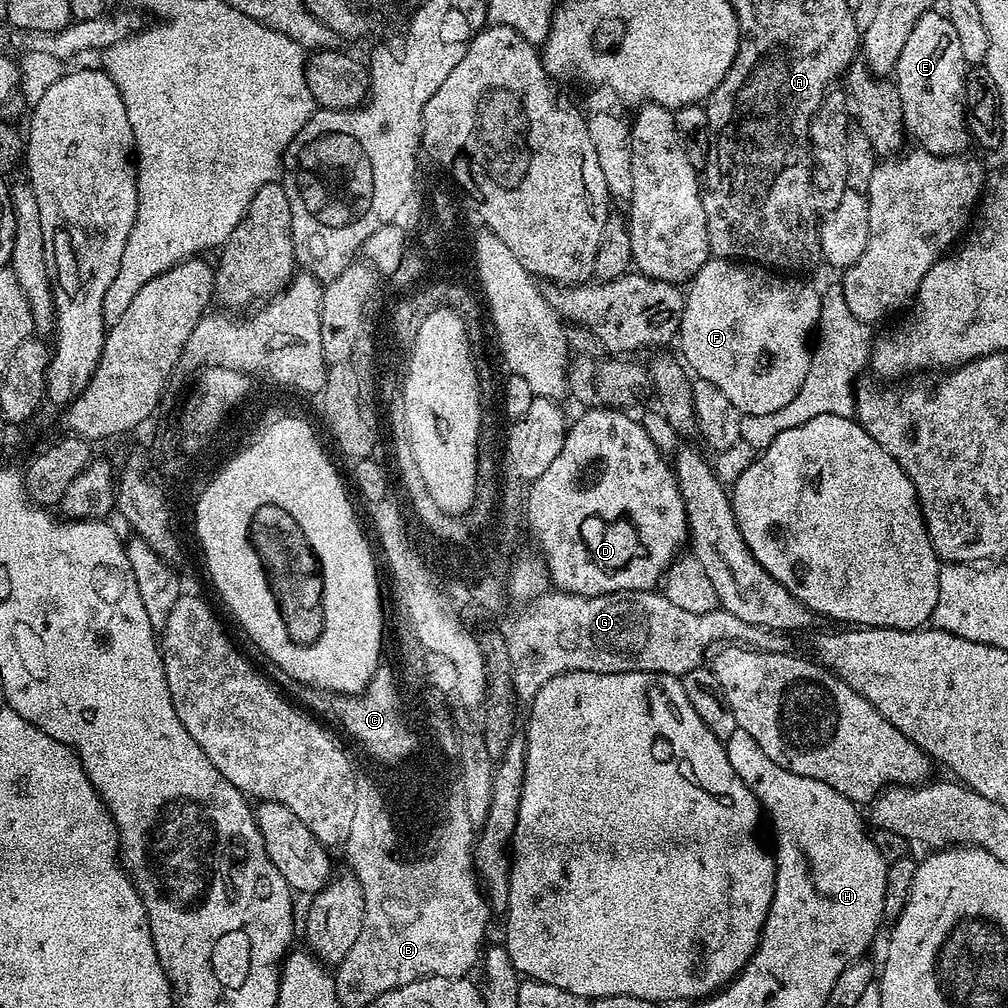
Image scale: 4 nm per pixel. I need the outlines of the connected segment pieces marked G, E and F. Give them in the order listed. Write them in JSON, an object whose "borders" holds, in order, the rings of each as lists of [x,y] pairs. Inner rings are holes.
{"borders":[[[[548,590],[529,604],[532,605],[513,622],[512,629],[507,629],[506,632],[512,667],[512,689],[516,691],[517,701],[520,702],[531,702],[538,690],[542,690],[542,686],[550,682],[550,678],[567,672],[655,672],[682,678],[690,670],[701,667],[717,646],[740,645],[756,648],[759,652],[787,652],[790,648],[789,637],[783,632],[742,622],[742,618],[734,618],[734,614],[719,606],[713,612],[702,614],[682,610],[682,606],[674,606],[674,602],[670,602],[670,598],[666,598],[660,590],[611,592],[601,596],[579,596],[573,592]]],[[[933,10],[922,14],[910,30],[910,38],[906,38],[906,46],[902,46],[902,54],[898,54],[898,62],[894,73],[894,83],[902,98],[902,114],[904,126],[909,137],[917,140],[919,147],[925,152],[933,152],[939,156],[955,156],[963,153],[970,144],[968,130],[968,109],[964,106],[964,79],[969,65],[962,58],[962,46],[958,33],[949,22],[943,11]]],[[[710,258],[687,285],[678,333],[683,363],[696,371],[699,379],[714,382],[741,414],[769,414],[781,409],[798,394],[806,379],[812,356],[810,337],[819,322],[821,293],[800,279],[804,278],[793,278],[751,262]]]]}

